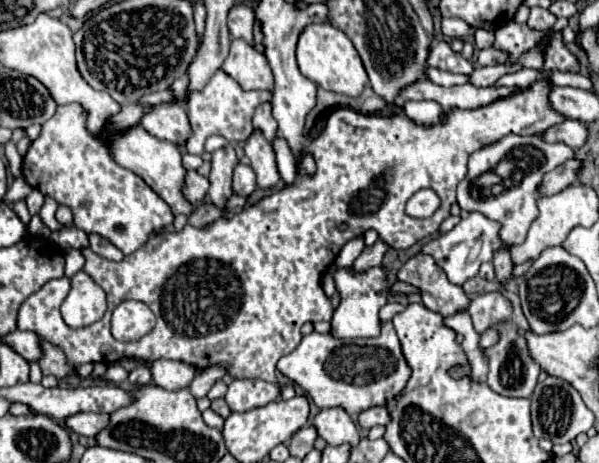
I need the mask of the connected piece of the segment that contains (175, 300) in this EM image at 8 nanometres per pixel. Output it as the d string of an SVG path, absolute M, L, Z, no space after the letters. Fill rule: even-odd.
M506 22L506 26L500 26L496 30L494 48L504 50L508 54L508 64L514 64L522 54L540 46L544 38L546 38L546 46L542 50L544 66L540 68L544 78L536 80L528 88L518 88L512 94L498 98L488 106L480 106L476 110L450 108L450 112L436 124L422 126L404 114L366 116L350 108L334 110L328 116L322 134L316 140L312 140L312 144L306 148L314 156L318 166L312 178L298 176L296 184L274 192L272 196L260 200L256 206L244 208L232 220L220 218L210 228L194 228L186 224L184 230L180 232L162 230L150 236L142 248L124 256L122 262L110 262L106 258L96 256L90 248L84 248L82 250L86 258L84 270L108 296L108 310L104 318L92 326L76 330L62 320L60 304L70 288L70 278L64 276L46 282L38 292L30 294L22 302L18 310L18 328L36 332L40 338L62 348L68 356L68 362L74 366L86 362L110 364L120 358L132 358L132 356L144 360L170 358L192 364L196 368L222 364L228 366L228 374L234 378L260 378L276 384L276 364L282 356L288 356L300 344L302 340L300 328L306 322L314 324L320 320L332 320L334 310L330 300L322 292L320 278L328 270L330 262L336 260L340 248L348 240L362 236L368 228L374 228L380 234L380 238L388 242L392 248L404 250L416 244L418 240L436 234L440 222L450 216L450 206L452 202L456 202L456 186L468 174L468 158L472 152L486 148L508 134L518 134L518 136L542 134L548 128L566 120L550 104L552 84L546 78L554 70L558 72L580 70L580 62L562 42L562 34L554 30L534 30L528 24ZM420 188L432 188L442 200L434 216L424 220L410 218L404 212L406 200ZM340 222L346 224L346 230L338 230ZM126 300L144 302L158 318L154 330L138 342L116 342L110 336L110 316L114 308Z

